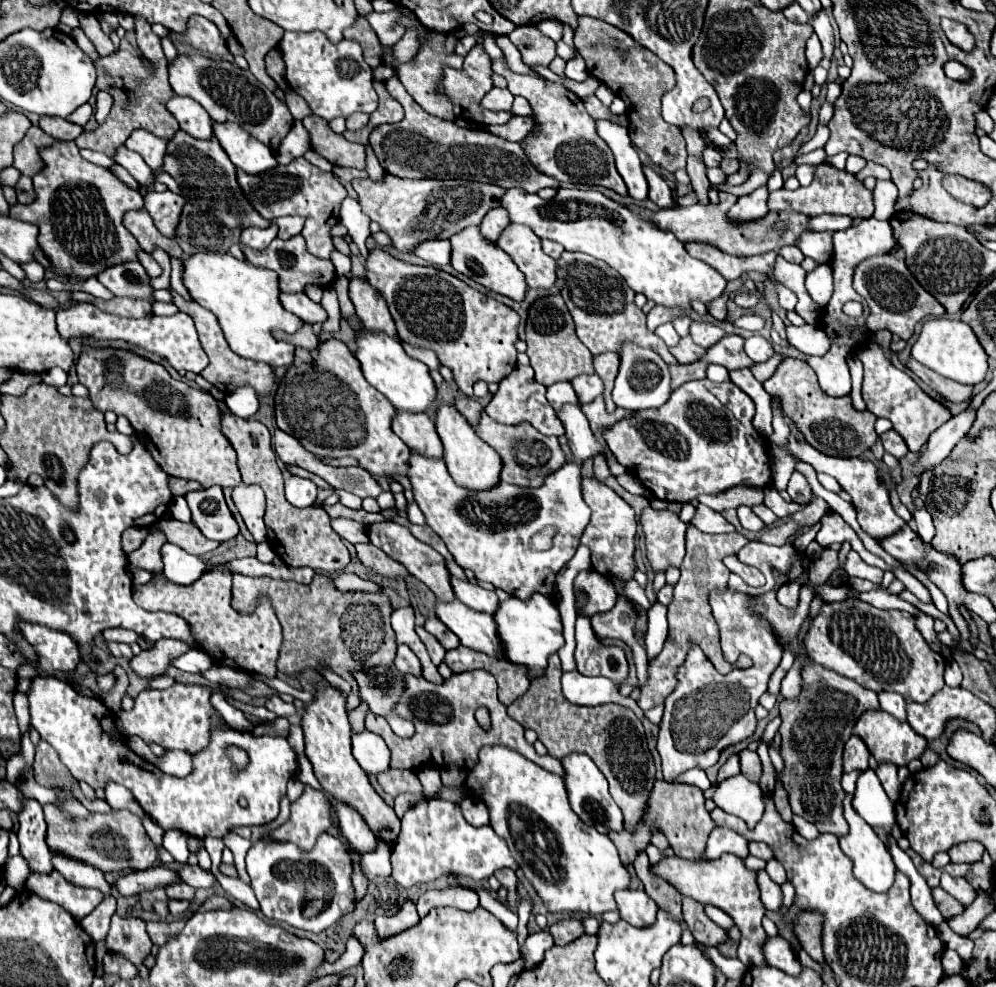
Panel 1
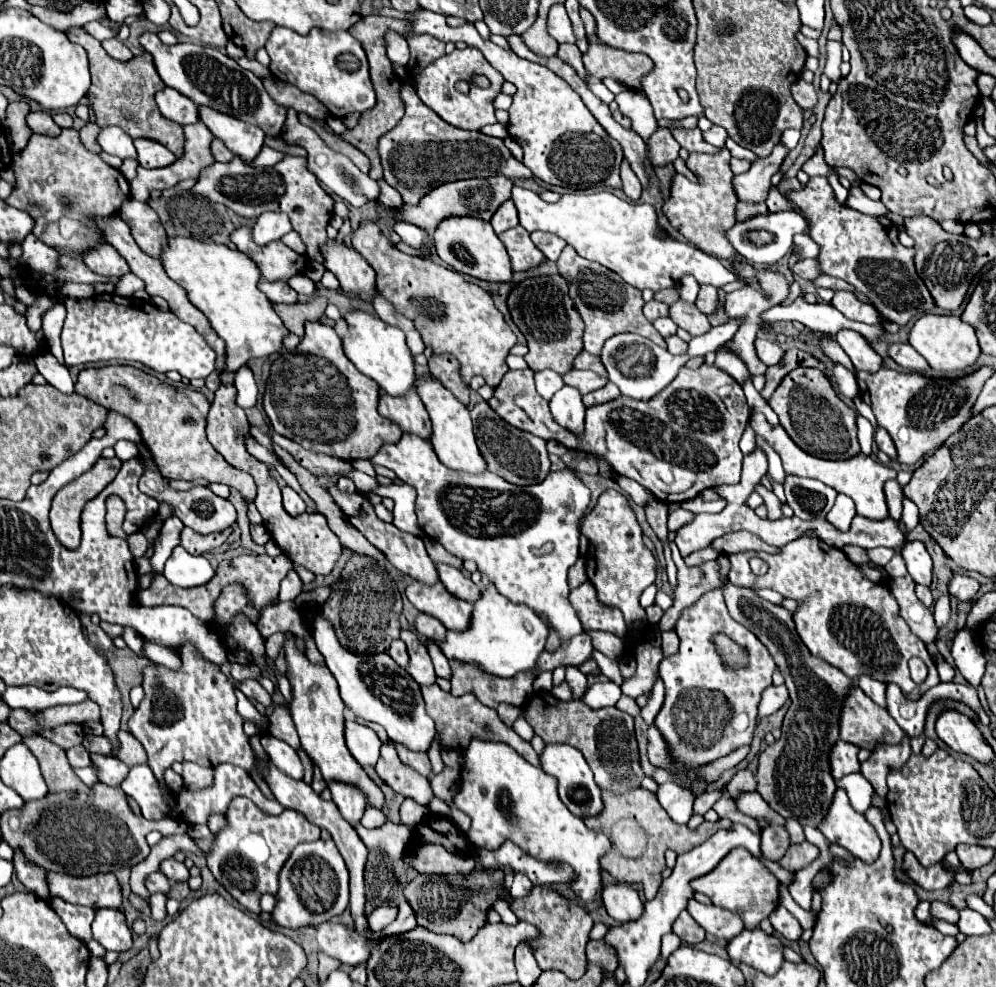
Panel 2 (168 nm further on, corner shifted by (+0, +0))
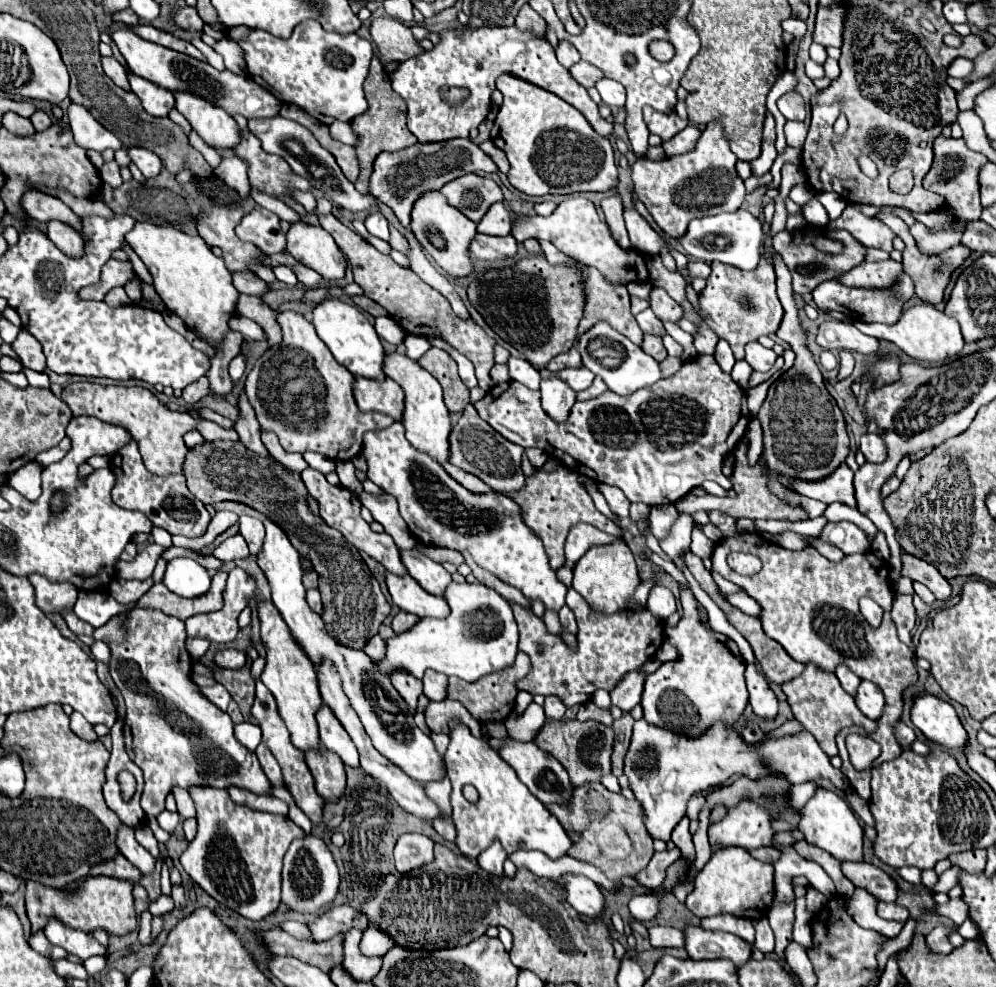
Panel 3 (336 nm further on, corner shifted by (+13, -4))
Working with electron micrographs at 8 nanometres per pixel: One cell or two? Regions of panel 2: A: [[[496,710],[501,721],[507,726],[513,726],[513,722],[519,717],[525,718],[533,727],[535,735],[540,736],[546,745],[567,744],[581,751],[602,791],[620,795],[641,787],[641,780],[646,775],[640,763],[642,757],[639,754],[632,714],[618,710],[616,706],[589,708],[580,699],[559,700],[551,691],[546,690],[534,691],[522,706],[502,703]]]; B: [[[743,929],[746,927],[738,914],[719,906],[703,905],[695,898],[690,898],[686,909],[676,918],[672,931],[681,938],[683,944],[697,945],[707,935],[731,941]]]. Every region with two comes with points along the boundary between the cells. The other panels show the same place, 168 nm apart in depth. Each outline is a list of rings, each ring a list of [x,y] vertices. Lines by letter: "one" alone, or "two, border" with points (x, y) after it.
A: one
B: two, border (686, 909), (697, 922), (707, 934)

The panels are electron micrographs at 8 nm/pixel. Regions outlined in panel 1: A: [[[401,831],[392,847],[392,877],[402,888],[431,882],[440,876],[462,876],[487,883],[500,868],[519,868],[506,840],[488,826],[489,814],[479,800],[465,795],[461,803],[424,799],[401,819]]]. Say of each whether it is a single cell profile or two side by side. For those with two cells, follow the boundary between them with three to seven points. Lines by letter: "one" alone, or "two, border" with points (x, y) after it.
A: two, border (459, 803), (462, 815), (473, 826), (487, 825)

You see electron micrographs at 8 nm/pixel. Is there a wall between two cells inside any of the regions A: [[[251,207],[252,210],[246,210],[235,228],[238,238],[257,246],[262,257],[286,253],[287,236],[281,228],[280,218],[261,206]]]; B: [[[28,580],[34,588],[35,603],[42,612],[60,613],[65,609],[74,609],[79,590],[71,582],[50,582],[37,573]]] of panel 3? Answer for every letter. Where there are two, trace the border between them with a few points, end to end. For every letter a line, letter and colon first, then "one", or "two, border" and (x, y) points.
A: one
B: one

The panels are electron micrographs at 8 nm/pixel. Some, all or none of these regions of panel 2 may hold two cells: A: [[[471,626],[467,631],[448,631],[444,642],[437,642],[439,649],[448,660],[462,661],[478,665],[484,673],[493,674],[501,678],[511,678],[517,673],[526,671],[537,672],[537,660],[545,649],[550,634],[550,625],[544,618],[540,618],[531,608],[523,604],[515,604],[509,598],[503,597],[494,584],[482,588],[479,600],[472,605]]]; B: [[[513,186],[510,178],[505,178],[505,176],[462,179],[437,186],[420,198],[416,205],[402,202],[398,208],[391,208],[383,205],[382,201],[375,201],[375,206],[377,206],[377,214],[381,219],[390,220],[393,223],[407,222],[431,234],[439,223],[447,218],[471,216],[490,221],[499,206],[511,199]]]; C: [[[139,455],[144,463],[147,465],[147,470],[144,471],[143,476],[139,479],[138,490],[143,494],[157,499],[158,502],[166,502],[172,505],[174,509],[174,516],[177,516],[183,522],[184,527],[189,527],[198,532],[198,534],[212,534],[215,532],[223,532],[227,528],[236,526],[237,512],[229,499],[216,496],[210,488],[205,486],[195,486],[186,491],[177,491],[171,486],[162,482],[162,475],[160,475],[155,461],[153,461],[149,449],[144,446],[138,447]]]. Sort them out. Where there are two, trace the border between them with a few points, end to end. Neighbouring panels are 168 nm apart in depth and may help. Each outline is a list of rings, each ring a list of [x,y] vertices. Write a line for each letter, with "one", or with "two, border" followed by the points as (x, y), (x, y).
A: one
B: one
C: one

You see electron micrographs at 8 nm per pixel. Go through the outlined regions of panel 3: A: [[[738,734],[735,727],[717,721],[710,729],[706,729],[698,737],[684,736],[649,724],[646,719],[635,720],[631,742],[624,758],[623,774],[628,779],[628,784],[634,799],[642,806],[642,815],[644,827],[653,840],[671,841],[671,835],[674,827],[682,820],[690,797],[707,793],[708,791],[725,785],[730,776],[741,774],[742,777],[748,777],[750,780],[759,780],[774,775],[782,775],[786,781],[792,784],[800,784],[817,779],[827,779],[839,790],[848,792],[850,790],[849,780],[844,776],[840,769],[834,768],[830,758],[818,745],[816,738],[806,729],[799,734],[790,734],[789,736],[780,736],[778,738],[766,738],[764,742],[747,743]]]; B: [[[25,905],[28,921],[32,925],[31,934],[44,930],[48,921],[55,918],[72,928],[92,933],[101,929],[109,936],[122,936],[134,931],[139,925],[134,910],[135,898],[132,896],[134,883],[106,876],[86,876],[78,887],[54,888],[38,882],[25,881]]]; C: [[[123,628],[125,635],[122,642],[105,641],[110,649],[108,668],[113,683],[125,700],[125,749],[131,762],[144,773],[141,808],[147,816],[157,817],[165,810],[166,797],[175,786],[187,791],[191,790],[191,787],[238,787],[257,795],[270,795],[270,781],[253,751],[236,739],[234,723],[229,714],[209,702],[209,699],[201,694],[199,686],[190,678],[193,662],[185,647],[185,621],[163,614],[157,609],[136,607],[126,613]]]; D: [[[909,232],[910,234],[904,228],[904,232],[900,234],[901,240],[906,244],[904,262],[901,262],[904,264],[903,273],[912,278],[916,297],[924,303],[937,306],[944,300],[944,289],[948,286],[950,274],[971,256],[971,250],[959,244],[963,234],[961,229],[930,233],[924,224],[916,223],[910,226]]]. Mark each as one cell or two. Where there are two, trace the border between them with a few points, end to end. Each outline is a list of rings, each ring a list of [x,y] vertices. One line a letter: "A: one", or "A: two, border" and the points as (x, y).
A: one
B: one
C: one
D: two, border (910, 233), (915, 246), (922, 253), (929, 255), (942, 253), (958, 242)

